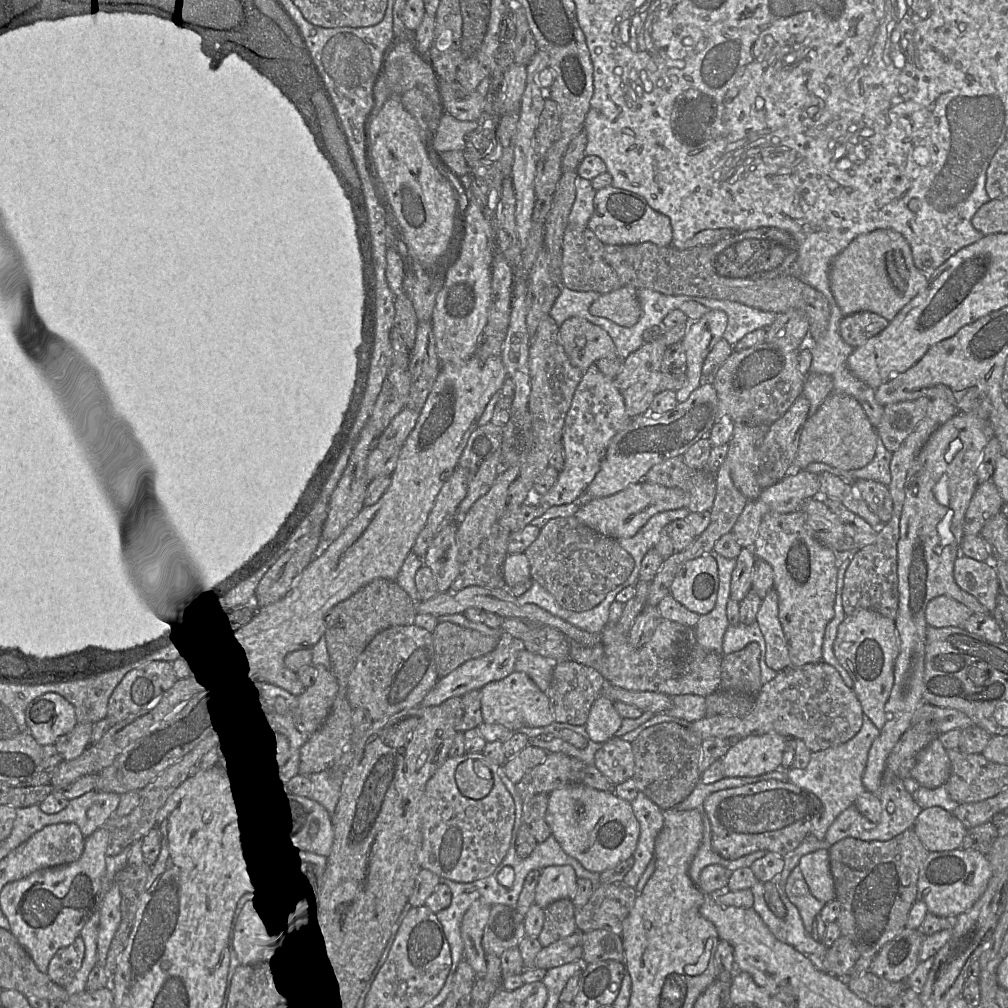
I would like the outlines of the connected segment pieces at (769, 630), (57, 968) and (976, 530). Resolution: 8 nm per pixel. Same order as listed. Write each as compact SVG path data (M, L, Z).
M775 588L762 599L756 621L765 639L766 664L777 672L791 666L788 644L779 619L778 593Z
M79 936L71 945L55 953L46 973L55 984L66 987L81 968L84 956L85 943Z
M991 479L979 484L965 513L964 535L979 535L984 525L1006 506Z

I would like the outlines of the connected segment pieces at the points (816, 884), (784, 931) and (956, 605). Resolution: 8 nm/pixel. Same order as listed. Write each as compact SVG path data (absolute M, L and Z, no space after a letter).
M820 849L802 856L799 867L811 894L816 899L827 903L836 898L827 849Z
M756 882L751 891L754 896L753 909L779 941L807 955L814 964L818 962L819 957L823 958L828 948L822 942L814 940L805 930L797 907L790 903L783 891L780 891L780 895L787 910L783 918L777 917L770 910L760 882Z
M946 595L933 598L926 607L926 622L935 628L962 627L965 621L974 614L963 603Z

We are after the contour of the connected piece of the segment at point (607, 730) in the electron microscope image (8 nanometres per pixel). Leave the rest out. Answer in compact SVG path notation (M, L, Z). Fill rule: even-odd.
M603 695L593 702L585 724L589 737L595 742L606 742L620 728L623 718L614 707L614 702Z

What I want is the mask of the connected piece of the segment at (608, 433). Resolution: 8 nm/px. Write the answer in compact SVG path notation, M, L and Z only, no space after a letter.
M596 364L583 372L575 391L572 405L565 418L561 443L564 448L564 467L554 486L536 503L544 508L575 503L601 468L612 439L631 421L624 398L614 384L614 379L604 375Z

